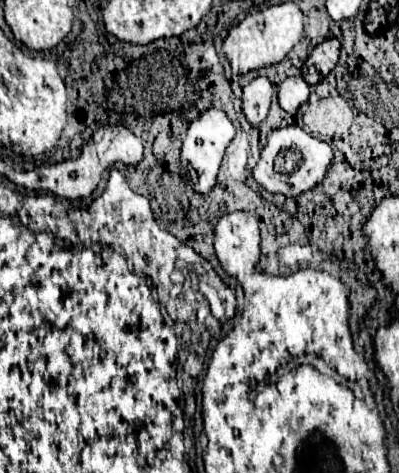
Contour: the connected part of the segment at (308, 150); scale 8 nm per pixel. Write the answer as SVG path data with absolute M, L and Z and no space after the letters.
M290 125L290 127L276 129L270 133L268 143L262 149L260 161L254 167L254 179L260 187L264 187L270 193L284 193L284 195L296 197L316 187L318 183L322 183L322 179L326 177L332 165L332 159L334 159L334 153L330 145L312 137L302 127Z

